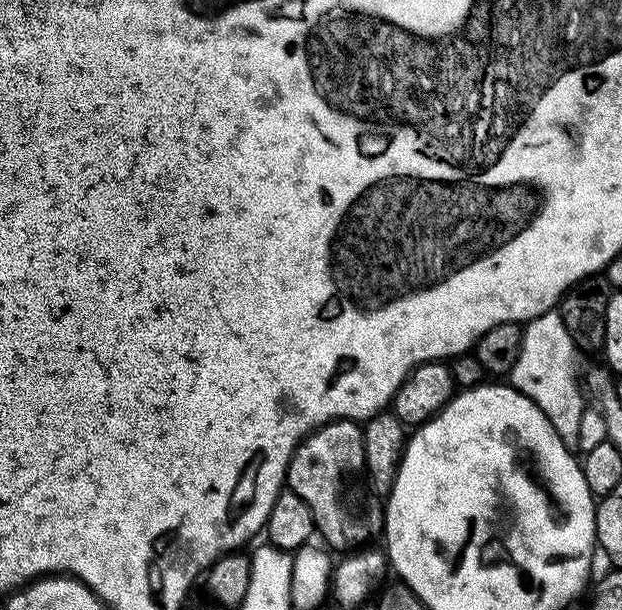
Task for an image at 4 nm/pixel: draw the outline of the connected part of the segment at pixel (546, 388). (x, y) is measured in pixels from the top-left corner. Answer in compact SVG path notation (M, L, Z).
M559 312L543 313L523 326L520 350L510 374L512 388L526 395L543 411L562 443L571 449L579 443L581 420L586 408L585 390L581 380L579 383L576 379L576 353L576 340L570 331L566 331L566 323L562 323Z

